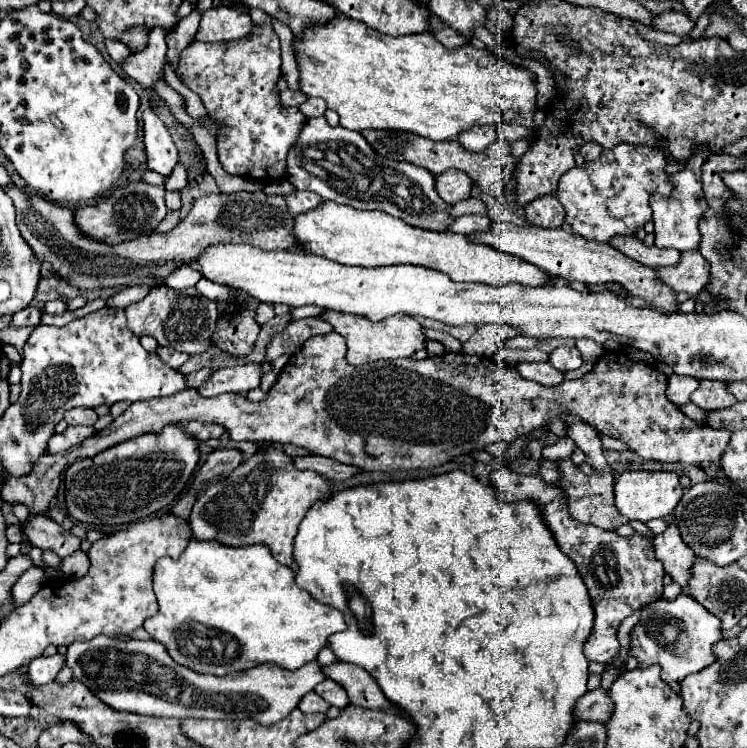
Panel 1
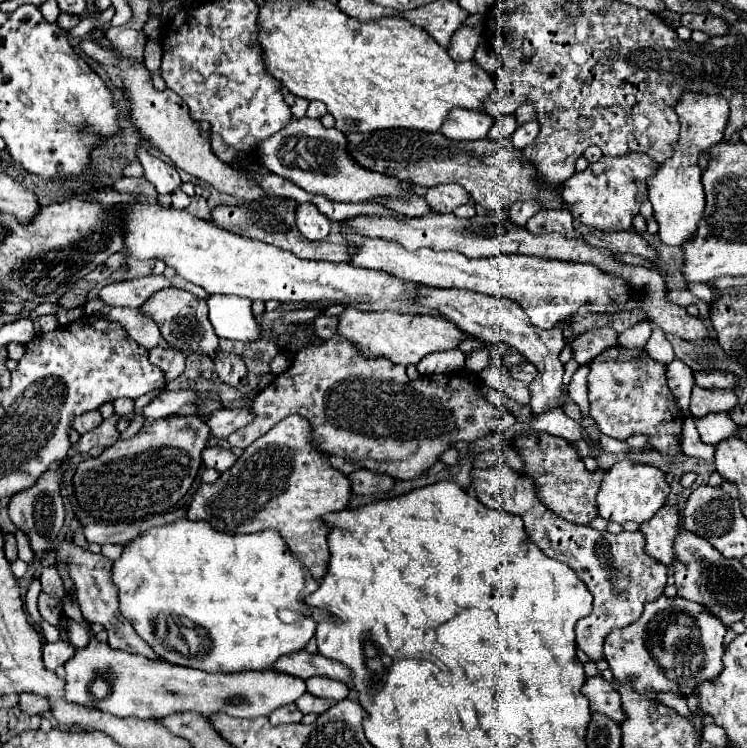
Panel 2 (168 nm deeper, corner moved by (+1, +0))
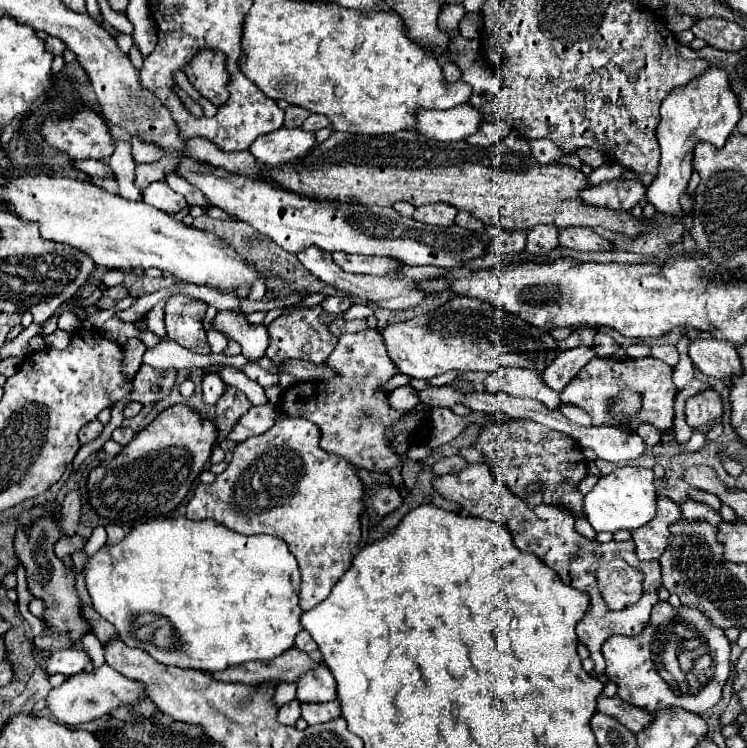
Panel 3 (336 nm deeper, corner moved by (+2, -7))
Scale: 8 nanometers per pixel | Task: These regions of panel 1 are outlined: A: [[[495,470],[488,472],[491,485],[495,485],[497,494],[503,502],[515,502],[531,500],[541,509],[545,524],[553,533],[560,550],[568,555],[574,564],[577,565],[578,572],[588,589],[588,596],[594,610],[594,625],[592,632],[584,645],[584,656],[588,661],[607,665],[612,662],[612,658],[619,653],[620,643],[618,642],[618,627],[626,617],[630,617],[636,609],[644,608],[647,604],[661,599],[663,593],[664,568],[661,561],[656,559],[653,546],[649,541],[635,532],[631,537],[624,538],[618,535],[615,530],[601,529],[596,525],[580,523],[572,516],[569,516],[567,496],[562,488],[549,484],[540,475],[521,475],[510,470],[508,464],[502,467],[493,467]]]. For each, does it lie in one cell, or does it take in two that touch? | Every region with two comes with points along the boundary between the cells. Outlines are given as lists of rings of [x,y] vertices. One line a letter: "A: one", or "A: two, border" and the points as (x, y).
A: one

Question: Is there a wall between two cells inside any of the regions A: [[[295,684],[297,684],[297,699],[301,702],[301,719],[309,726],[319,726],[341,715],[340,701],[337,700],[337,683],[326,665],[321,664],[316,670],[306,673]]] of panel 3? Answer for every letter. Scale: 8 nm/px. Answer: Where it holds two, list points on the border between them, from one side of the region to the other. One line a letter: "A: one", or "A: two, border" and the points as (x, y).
A: two, border (336, 699), (323, 702), (303, 701), (301, 703)

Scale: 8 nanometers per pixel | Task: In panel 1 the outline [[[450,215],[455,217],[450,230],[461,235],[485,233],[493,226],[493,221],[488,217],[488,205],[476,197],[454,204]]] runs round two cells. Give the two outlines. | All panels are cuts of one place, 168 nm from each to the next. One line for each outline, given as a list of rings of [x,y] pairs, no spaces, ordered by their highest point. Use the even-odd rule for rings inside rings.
[[[470,196],[469,199],[454,204],[450,209],[452,217],[461,217],[468,214],[483,214],[488,216],[488,205],[476,197]]]
[[[468,214],[455,218],[451,224],[450,230],[461,235],[485,233],[493,226],[493,221],[487,215],[483,214]]]

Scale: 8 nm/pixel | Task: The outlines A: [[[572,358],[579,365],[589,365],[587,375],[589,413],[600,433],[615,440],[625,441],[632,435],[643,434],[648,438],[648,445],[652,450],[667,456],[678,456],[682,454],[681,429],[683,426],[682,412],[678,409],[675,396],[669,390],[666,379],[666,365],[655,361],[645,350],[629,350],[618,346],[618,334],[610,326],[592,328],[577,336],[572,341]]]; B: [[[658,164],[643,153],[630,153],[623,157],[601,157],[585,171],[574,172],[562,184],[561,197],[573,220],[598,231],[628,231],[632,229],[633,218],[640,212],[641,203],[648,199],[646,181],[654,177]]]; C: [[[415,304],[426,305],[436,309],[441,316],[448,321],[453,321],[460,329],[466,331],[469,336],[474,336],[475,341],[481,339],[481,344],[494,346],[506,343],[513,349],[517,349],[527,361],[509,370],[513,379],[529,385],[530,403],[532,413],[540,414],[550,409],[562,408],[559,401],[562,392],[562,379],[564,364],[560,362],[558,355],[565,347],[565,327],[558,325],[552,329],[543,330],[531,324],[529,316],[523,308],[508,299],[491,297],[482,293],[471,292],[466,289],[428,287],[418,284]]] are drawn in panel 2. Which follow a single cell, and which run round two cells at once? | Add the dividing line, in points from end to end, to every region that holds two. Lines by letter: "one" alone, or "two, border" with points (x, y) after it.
A: two, border (617, 346), (606, 348), (587, 363)
B: one
C: two, border (526, 361), (536, 369), (536, 374), (529, 384)

